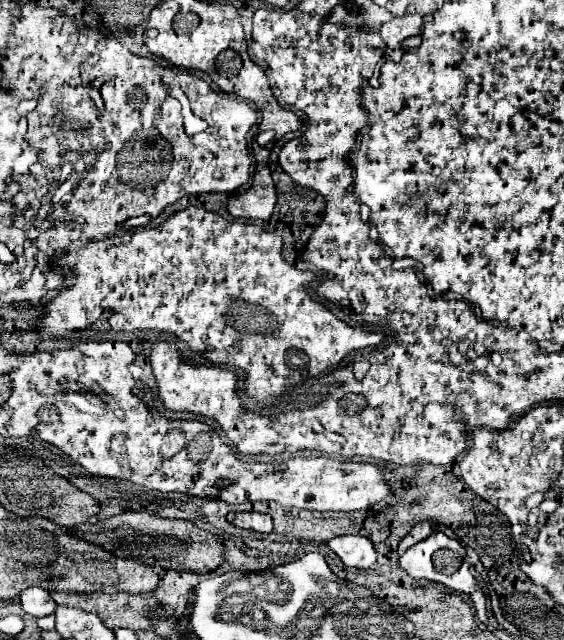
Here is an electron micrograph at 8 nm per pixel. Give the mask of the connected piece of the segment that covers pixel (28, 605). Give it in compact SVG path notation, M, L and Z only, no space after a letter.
M31 586L31 588L25 588L19 596L21 600L21 608L35 616L35 618L43 618L43 616L49 616L55 612L57 604L55 600L51 600L51 594L43 588L37 588L37 586Z

